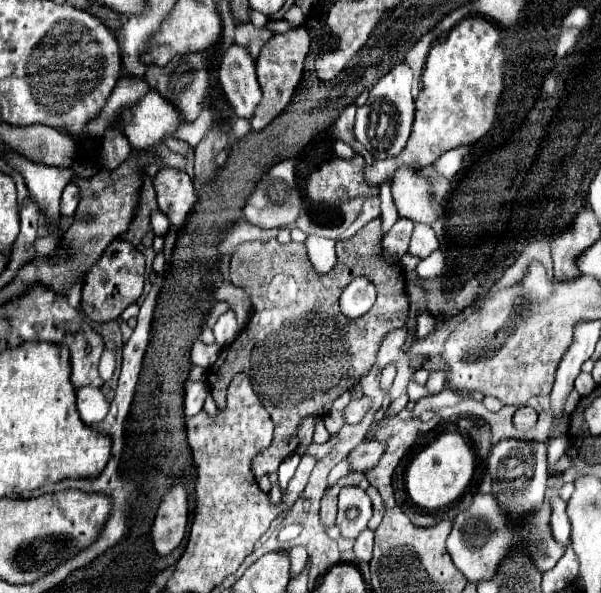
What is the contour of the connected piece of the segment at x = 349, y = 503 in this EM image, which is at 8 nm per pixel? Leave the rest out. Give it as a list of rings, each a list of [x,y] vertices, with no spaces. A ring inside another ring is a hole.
[[[343,488],[339,494],[339,512],[335,524],[343,538],[357,538],[371,518],[371,500],[361,488]]]

